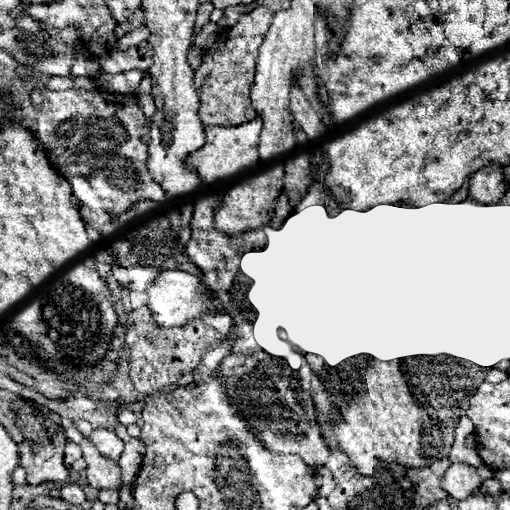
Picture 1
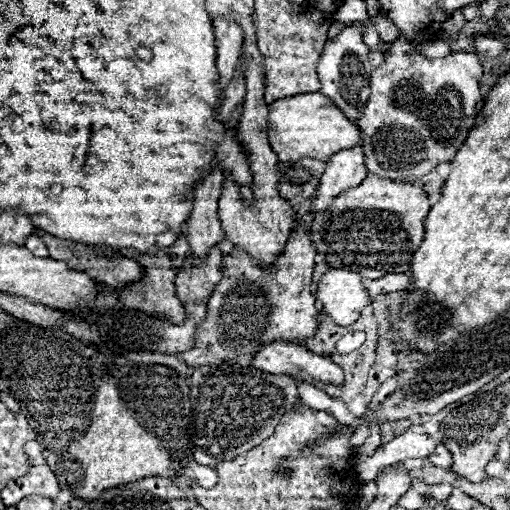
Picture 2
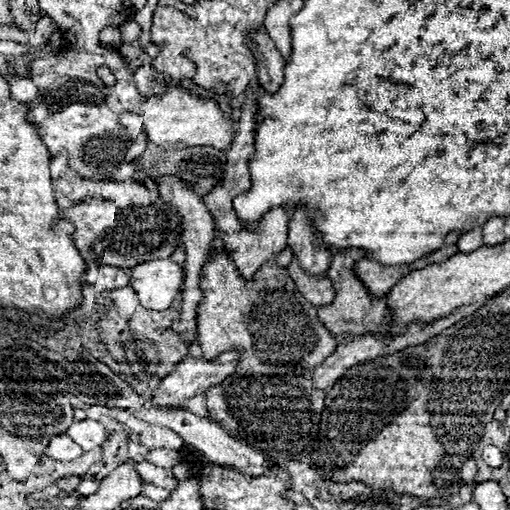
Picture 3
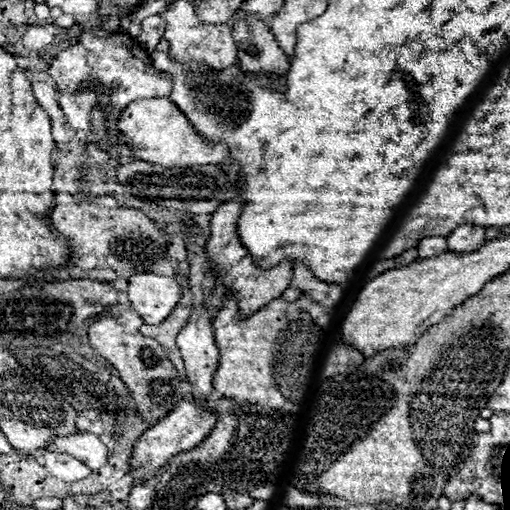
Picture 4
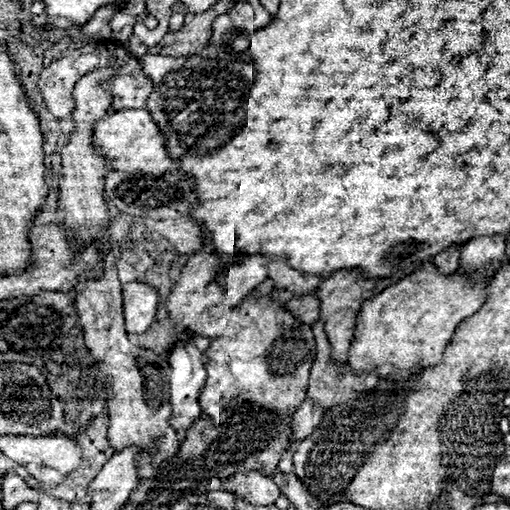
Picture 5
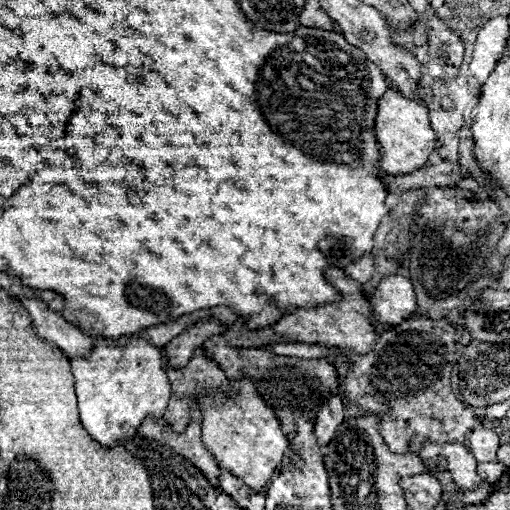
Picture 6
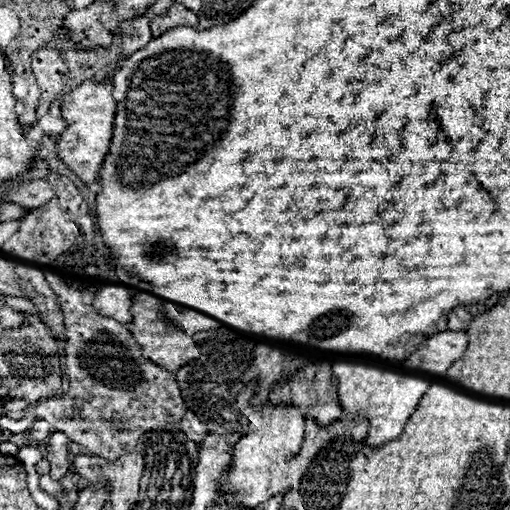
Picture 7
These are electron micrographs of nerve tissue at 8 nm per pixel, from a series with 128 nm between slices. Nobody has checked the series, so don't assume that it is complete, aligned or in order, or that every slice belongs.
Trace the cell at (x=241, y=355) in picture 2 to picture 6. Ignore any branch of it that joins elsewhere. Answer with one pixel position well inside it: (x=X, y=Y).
(x=242, y=435)

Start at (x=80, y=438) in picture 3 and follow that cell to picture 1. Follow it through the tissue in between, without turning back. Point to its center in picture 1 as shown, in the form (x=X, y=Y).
(x=109, y=445)

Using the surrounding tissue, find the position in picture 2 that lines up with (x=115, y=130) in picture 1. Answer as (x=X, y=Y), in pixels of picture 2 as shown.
(x=404, y=104)

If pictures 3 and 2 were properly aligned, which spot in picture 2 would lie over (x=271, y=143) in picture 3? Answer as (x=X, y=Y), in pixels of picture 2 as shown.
(x=242, y=153)

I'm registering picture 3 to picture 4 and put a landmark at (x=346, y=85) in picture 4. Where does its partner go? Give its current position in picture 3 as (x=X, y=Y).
(x=331, y=64)

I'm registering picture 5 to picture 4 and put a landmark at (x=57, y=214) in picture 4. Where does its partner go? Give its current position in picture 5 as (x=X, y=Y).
(x=53, y=226)

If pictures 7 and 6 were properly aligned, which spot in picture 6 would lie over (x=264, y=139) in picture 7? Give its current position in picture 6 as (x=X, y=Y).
(x=234, y=133)

